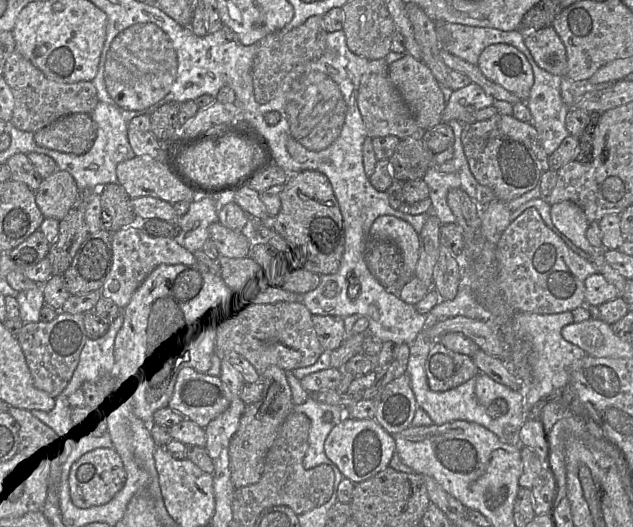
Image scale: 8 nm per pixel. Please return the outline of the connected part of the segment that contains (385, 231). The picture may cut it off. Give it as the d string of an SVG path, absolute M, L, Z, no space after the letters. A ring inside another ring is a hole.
M379 216L370 228L371 239L395 244L402 255L407 270L407 282L414 276L420 254L420 237L406 221L390 216Z

